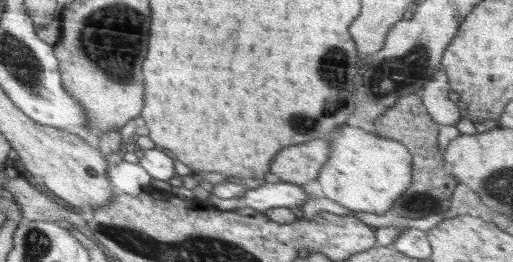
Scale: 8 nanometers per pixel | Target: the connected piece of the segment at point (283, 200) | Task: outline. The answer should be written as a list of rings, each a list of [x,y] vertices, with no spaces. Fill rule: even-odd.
[[[283,181],[269,182],[255,189],[247,189],[242,196],[236,198],[223,199],[212,192],[209,202],[227,211],[250,207],[264,212],[274,207],[292,208],[303,205],[306,200],[307,194],[303,186]]]

